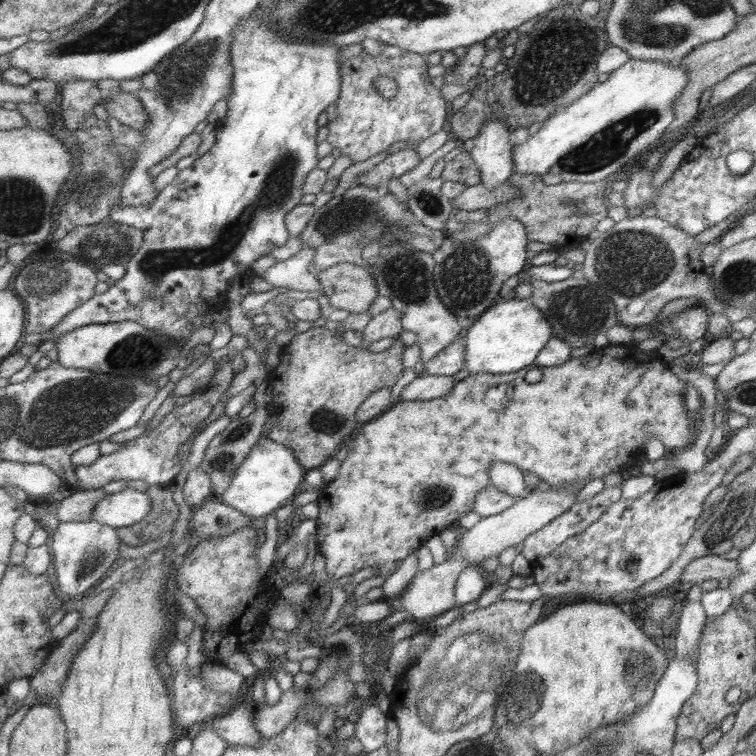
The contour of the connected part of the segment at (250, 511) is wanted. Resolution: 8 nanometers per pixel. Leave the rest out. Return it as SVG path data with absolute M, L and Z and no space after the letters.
M262 436L233 473L229 486L216 498L248 517L265 517L272 510L283 506L283 502L295 494L302 483L304 473L305 469L297 462L293 451L269 437Z

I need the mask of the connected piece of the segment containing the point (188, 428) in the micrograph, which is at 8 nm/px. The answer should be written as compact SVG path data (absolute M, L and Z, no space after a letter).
M196 393L183 404L173 405L163 416L161 423L131 441L127 440L118 450L105 456L99 455L89 466L75 466L76 489L99 489L112 480L143 480L148 486L169 486L181 468L181 462L177 459L181 444L185 444L191 436L195 436L195 432L202 431L203 420L213 410L209 403L203 401L203 395L204 393Z

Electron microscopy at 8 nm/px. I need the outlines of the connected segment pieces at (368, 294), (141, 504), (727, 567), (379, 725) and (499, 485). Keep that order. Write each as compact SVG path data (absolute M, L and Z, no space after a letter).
M337 262L316 274L328 302L337 310L366 312L378 295L375 279L367 268L349 262Z
M125 487L117 493L103 495L95 503L90 520L111 528L121 528L141 521L149 509L151 500L145 492Z
M707 555L689 562L679 581L699 585L709 580L721 581L724 578L730 580L737 571L739 571L737 560L720 558L719 555Z
M366 701L365 708L361 710L361 714L354 724L354 737L361 743L364 754L385 744L387 719L389 719L389 715L380 712L374 701Z
M493 462L487 470L489 484L493 485L499 492L505 492L515 499L523 497L529 489L524 483L522 470L513 464L505 462Z

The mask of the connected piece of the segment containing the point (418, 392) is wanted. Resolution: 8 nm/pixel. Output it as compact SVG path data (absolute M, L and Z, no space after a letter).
M418 374L401 390L398 400L433 400L446 395L454 382L452 376Z

